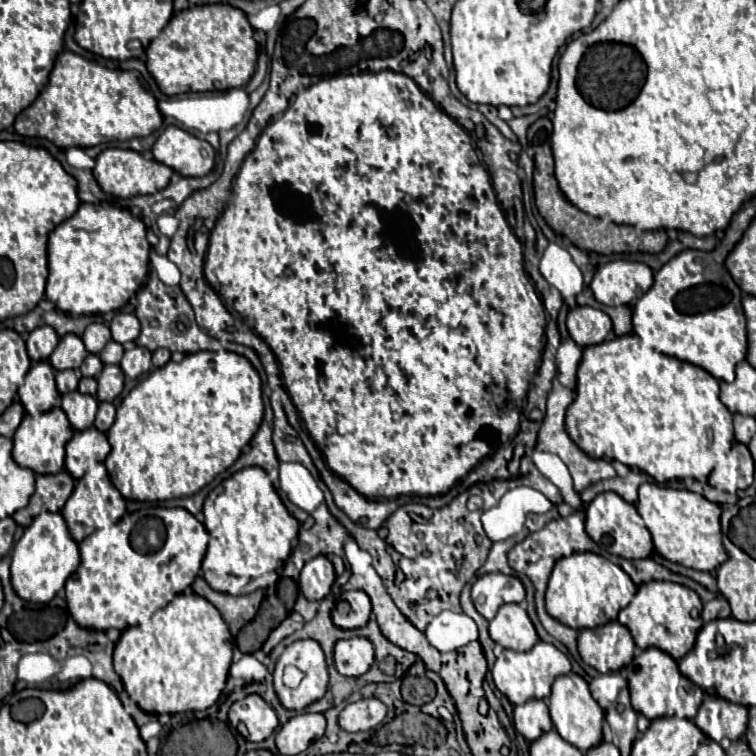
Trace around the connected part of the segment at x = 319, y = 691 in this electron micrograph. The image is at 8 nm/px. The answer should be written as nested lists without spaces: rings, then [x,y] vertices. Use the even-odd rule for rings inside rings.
[[[299,639],[299,641],[291,643],[281,653],[273,673],[273,686],[277,691],[277,695],[279,695],[279,701],[283,703],[285,709],[295,709],[295,711],[301,711],[307,705],[311,705],[313,701],[321,699],[327,691],[327,681],[329,681],[329,675],[327,675],[325,655],[323,655],[323,649],[319,647],[319,643],[315,643],[315,639]],[[285,665],[295,665],[297,669],[303,671],[303,679],[301,679],[297,689],[289,689],[289,687],[283,685],[283,669],[285,669]]]

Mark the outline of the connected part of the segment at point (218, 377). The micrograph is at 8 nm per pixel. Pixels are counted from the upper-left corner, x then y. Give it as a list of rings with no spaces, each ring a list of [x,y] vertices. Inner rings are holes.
[[[197,351],[185,355],[183,361],[169,361],[151,371],[117,407],[117,419],[107,431],[111,453],[105,467],[113,485],[125,499],[135,501],[165,501],[197,493],[213,481],[215,475],[235,463],[241,449],[257,433],[263,419],[261,379],[257,369],[243,357],[231,351]]]

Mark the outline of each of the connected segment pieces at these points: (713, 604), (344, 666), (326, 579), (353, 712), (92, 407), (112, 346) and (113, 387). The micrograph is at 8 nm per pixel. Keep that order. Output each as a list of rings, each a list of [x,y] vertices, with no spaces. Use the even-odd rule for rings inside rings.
[[[715,597],[713,601],[707,601],[703,607],[703,621],[711,621],[711,619],[719,619],[719,617],[731,617],[731,611],[727,607],[727,603],[723,603],[723,599]]]
[[[351,637],[335,643],[335,667],[345,677],[361,677],[373,663],[373,647],[369,639]]]
[[[319,555],[311,561],[307,561],[305,567],[301,569],[299,589],[307,599],[319,601],[319,599],[329,595],[333,581],[335,581],[333,563],[325,555]]]
[[[359,699],[355,703],[349,703],[341,711],[339,725],[351,733],[371,731],[377,725],[381,725],[385,715],[387,715],[387,707],[379,699]]]
[[[71,391],[61,397],[61,407],[73,429],[81,431],[93,425],[97,413],[97,399],[93,395],[83,395],[81,391]]]
[[[109,341],[109,343],[103,347],[103,351],[99,353],[99,357],[101,357],[103,363],[119,363],[121,357],[123,357],[123,353],[125,353],[125,349],[123,349],[121,343]]]
[[[105,365],[101,375],[97,377],[97,383],[99,383],[97,399],[113,401],[123,391],[123,379],[125,379],[125,373],[119,365]]]

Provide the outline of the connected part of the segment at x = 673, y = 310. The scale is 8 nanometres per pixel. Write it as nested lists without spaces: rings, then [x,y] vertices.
[[[723,239],[711,253],[695,249],[681,251],[655,273],[653,287],[633,305],[633,331],[639,335],[641,341],[645,341],[659,353],[703,367],[715,379],[727,383],[735,379],[735,365],[747,355],[747,331],[745,315],[741,309],[741,289],[725,269],[725,257],[731,249],[733,245],[727,245],[727,239]]]

